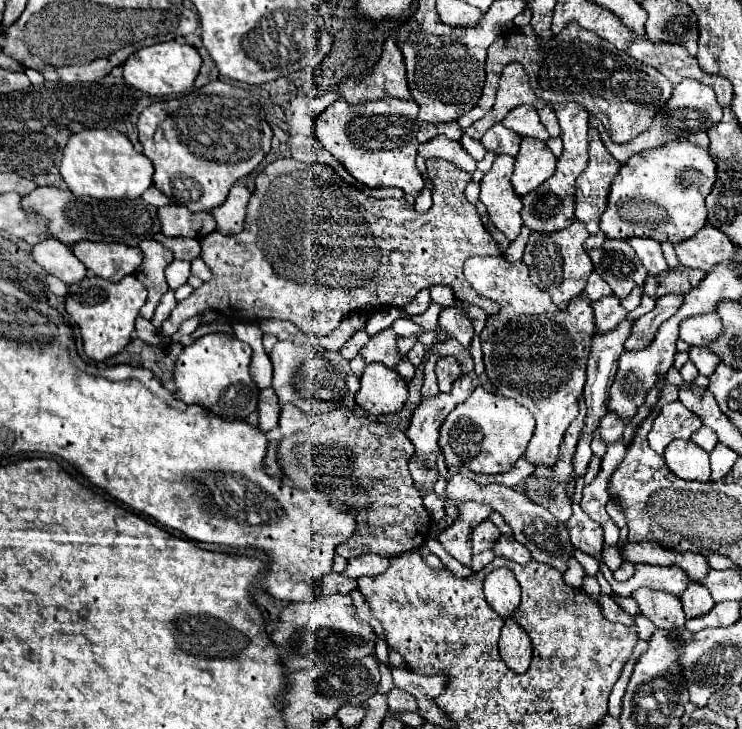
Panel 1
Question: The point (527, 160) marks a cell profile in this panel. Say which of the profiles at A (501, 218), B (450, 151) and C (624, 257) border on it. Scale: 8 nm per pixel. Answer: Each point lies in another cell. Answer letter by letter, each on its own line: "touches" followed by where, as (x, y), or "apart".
A: touches (511, 180)
B: apart
C: apart

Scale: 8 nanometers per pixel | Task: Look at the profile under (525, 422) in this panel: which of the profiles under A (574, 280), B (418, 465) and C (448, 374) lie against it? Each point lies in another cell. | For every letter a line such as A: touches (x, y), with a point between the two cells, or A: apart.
A: apart
B: touches (448, 414)
C: apart

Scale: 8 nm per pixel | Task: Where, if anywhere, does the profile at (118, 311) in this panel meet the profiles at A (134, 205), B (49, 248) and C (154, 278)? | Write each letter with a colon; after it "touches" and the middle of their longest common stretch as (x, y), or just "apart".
A: apart
B: touches (78, 280)
C: touches (146, 291)

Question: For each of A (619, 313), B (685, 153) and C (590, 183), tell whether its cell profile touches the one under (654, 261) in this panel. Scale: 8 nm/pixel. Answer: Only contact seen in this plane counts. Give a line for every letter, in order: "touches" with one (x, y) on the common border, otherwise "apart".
A: apart
B: touches (645, 237)
C: apart

